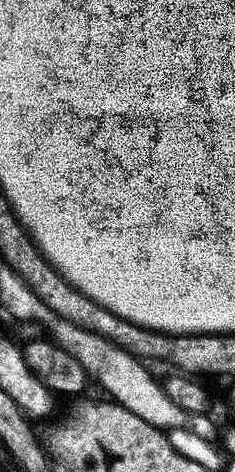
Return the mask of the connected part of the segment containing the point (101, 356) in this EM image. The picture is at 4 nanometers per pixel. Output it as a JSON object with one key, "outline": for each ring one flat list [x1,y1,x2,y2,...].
{"outline":[[64,321,61,327,56,328,51,333,57,345,61,346,65,352,71,353,83,365,86,376,92,382,93,380,97,381,110,394,108,396,114,402,130,409,135,416,164,431,185,430,194,432,197,437,203,437,209,442,214,442,216,435,218,438,219,431,216,431,208,414,189,413,187,409,182,409,176,405,167,397,164,386,159,381,157,383,144,368,146,366,121,347,115,346,96,332,83,330,82,327,71,325,67,321]]}

